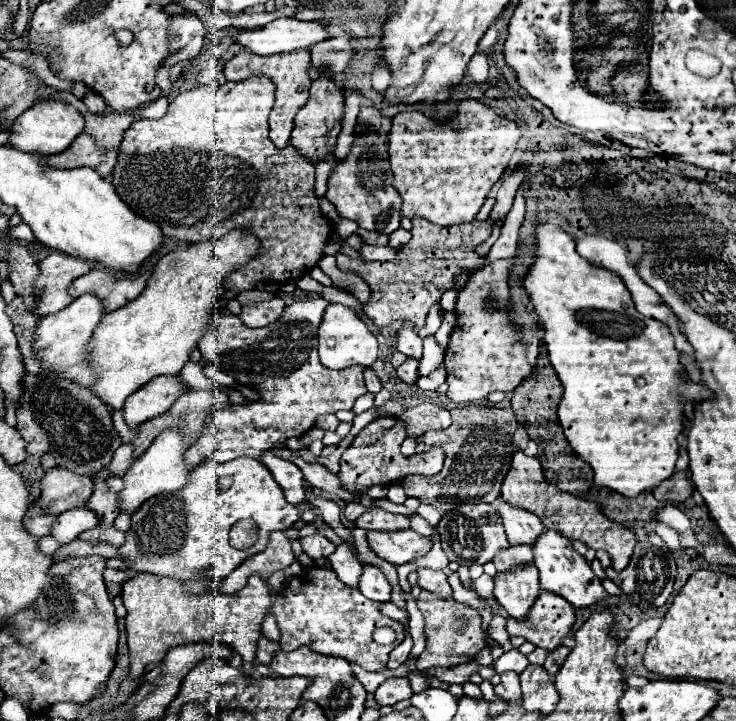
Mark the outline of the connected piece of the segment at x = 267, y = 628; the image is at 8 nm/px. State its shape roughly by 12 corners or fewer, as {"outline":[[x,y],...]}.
{"outline":[[270,612],[264,618],[262,632],[278,640],[278,624]]}

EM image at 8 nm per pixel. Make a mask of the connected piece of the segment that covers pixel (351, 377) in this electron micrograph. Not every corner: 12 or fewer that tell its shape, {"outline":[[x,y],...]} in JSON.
{"outline":[[328,300],[248,328],[212,318],[206,362],[260,402],[208,414],[184,458],[260,460],[316,416],[352,410],[360,366],[328,370]]}

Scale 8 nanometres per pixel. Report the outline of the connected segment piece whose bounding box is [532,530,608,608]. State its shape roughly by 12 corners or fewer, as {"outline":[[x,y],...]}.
{"outline":[[544,530],[532,544],[540,586],[574,608],[608,596],[572,540]]}

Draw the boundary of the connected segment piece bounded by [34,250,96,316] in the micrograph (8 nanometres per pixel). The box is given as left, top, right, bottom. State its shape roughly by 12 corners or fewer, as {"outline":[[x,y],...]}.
{"outline":[[50,252],[40,262],[36,316],[72,304],[70,284],[96,262]]}

